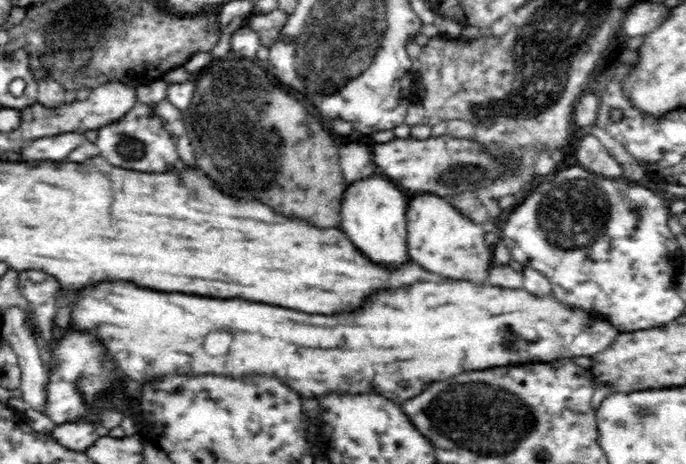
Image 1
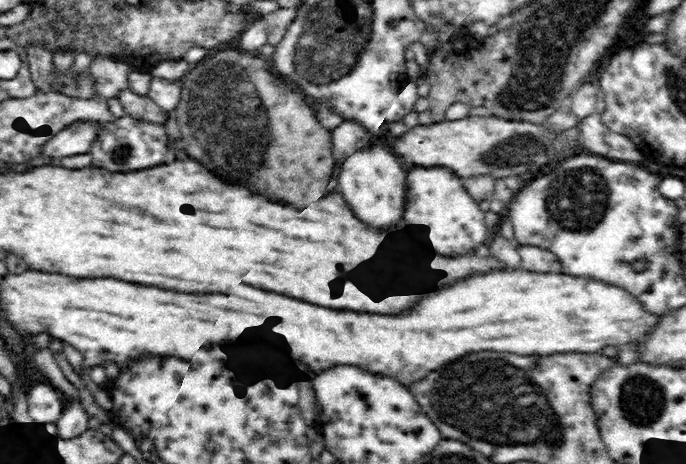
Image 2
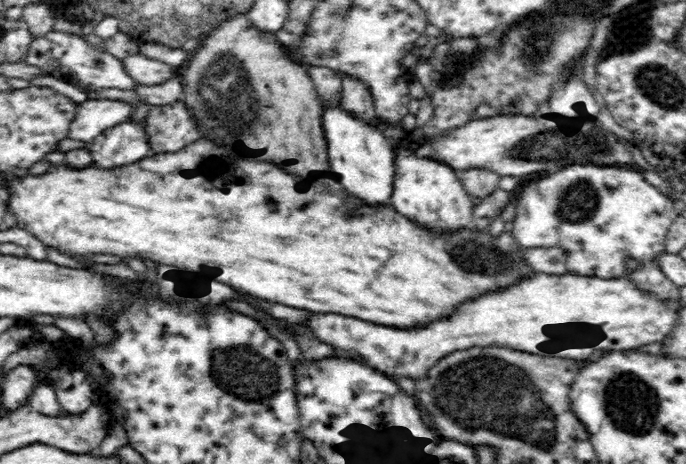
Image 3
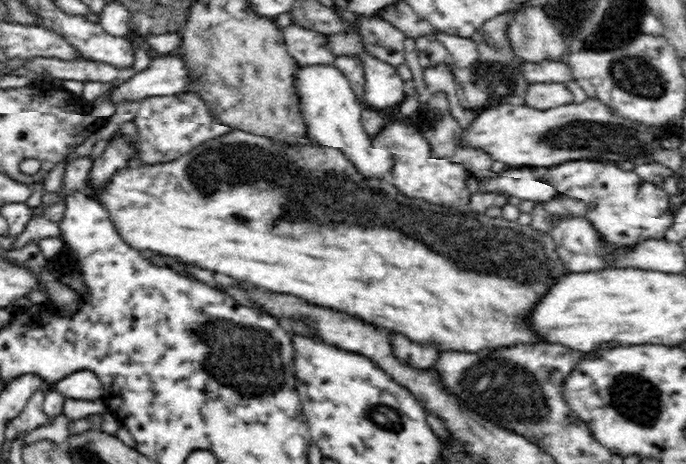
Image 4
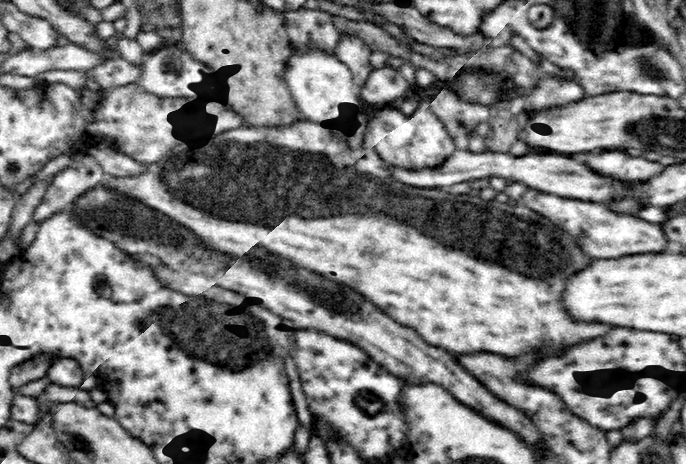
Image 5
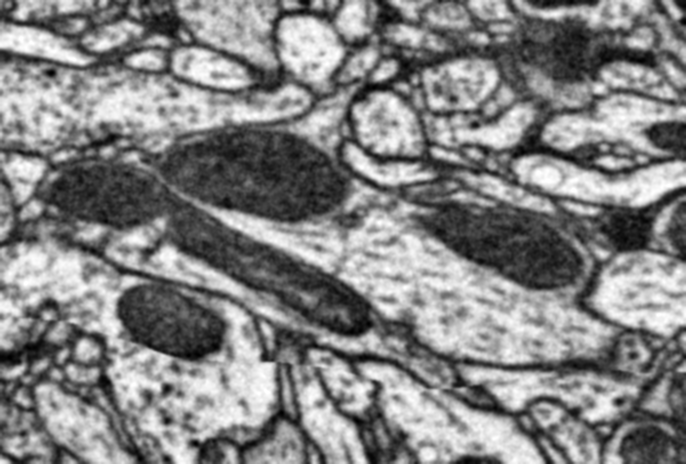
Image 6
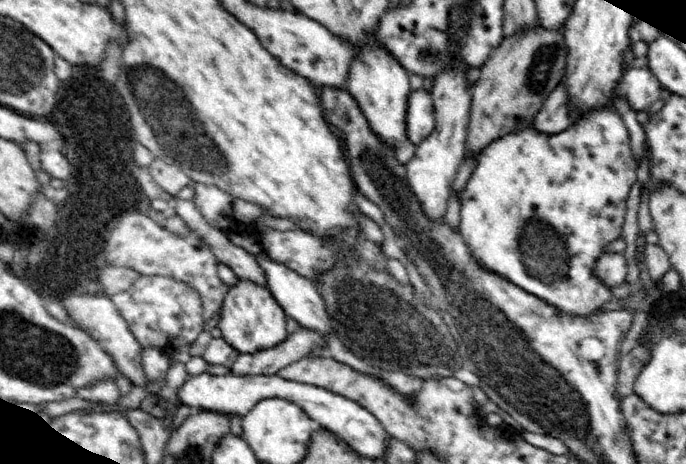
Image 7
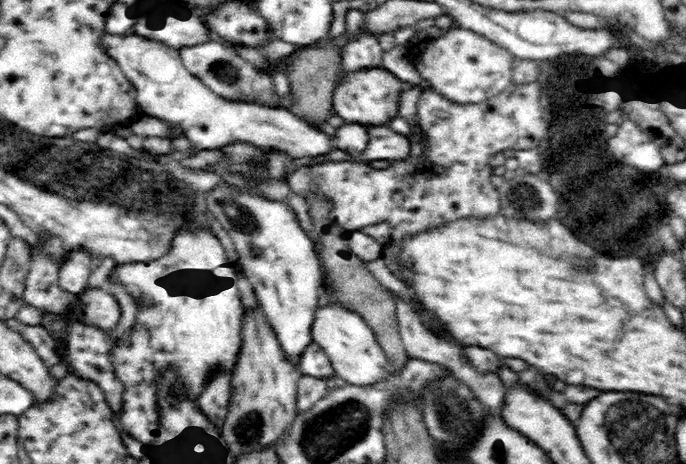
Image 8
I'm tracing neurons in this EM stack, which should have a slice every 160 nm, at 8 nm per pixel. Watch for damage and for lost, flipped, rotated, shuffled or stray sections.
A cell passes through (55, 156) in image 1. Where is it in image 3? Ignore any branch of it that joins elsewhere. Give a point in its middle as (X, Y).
(94, 117)

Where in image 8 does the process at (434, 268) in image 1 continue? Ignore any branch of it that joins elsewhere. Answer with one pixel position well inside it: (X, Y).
(371, 97)

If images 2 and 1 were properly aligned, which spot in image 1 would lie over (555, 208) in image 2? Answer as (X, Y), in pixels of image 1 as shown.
(550, 215)

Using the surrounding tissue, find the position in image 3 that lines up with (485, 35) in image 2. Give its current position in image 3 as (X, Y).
(480, 42)

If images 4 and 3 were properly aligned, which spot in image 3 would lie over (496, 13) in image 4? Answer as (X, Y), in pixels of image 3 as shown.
(506, 15)

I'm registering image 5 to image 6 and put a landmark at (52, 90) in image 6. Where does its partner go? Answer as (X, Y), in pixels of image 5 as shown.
(52, 97)

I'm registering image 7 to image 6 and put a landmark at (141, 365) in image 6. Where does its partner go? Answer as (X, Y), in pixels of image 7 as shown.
(591, 215)

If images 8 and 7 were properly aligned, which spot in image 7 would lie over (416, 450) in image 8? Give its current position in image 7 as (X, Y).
(382, 6)

